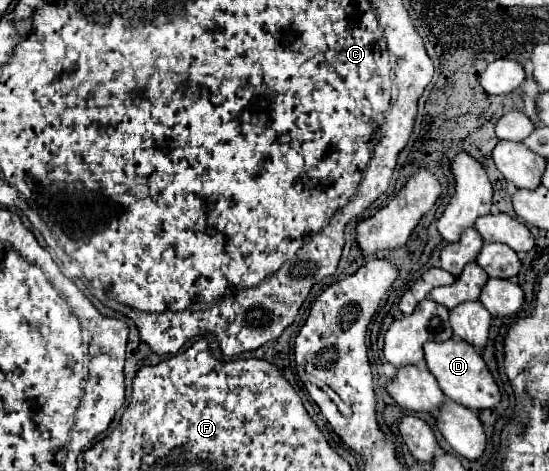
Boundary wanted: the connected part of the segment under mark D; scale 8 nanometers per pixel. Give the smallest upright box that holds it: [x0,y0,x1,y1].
[424,338,500,410]

